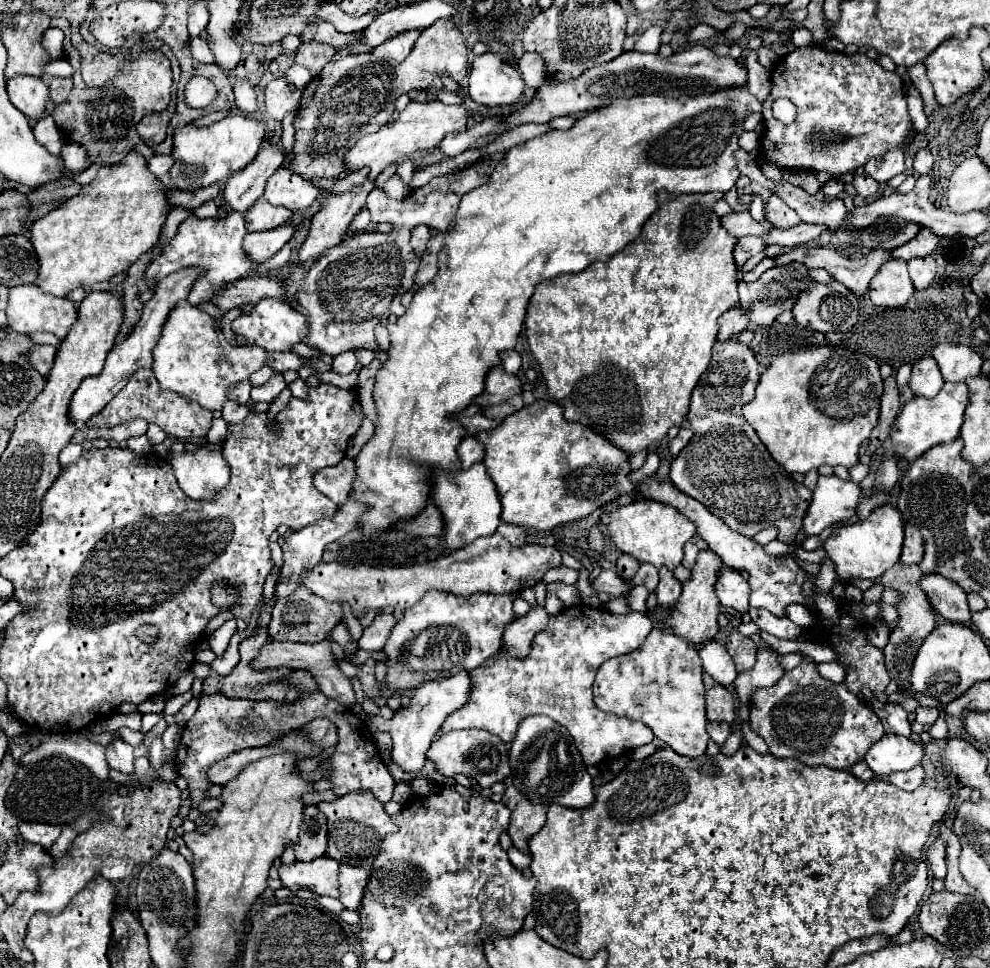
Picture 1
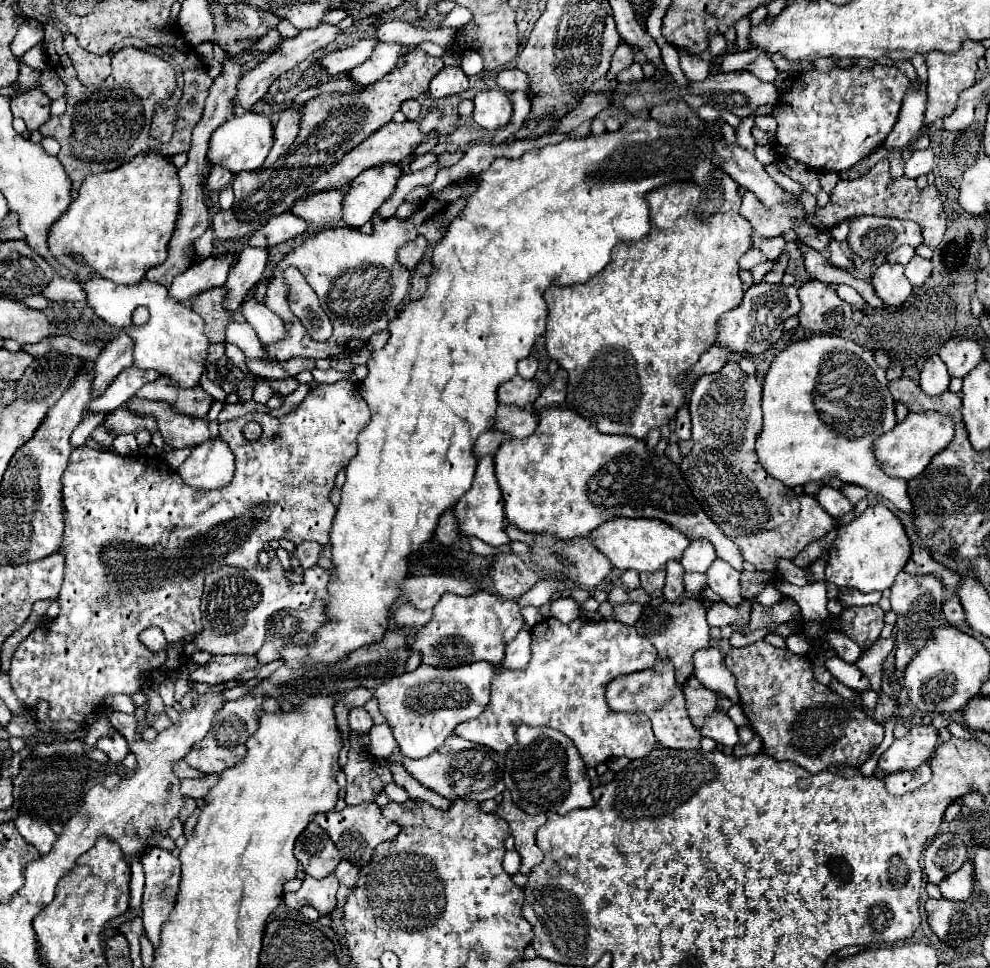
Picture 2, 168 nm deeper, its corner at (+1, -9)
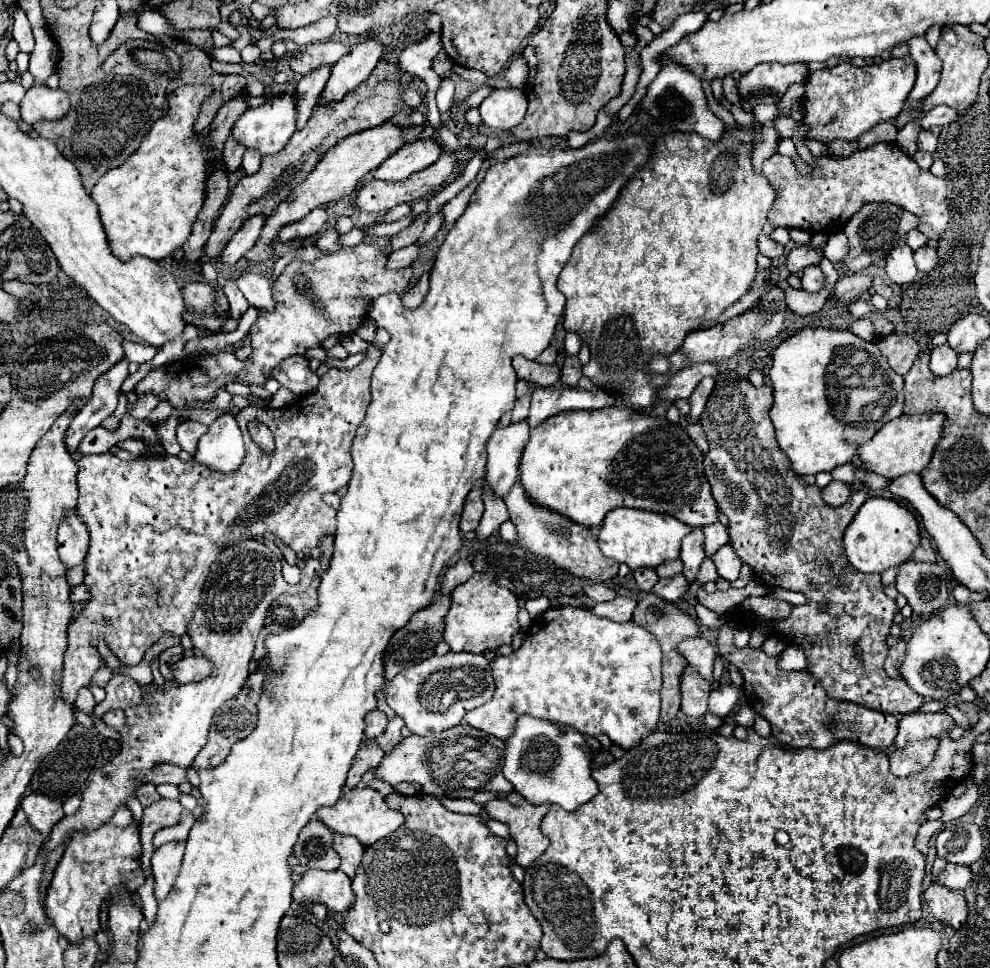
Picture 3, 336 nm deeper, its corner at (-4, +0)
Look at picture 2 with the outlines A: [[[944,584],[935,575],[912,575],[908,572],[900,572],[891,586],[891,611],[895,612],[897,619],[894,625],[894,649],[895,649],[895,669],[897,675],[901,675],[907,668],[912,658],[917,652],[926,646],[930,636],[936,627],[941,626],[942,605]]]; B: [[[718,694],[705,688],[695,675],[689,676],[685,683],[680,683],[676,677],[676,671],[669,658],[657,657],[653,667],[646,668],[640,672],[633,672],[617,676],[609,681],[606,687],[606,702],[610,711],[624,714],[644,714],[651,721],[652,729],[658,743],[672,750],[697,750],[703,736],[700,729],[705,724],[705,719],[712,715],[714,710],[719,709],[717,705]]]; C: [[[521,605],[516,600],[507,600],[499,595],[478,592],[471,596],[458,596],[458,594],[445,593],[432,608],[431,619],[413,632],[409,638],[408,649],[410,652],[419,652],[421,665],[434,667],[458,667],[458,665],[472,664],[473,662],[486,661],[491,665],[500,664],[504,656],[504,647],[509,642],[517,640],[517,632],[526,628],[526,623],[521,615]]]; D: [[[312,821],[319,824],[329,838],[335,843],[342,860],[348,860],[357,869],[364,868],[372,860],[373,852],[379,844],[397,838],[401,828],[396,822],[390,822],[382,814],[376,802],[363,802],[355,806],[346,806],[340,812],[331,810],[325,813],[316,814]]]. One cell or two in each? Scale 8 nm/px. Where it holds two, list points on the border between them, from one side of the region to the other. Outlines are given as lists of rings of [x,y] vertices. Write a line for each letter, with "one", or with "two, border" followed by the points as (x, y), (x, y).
A: one
B: two, border (684, 683), (683, 693), (686, 712), (688, 718), (699, 729)
C: one
D: one

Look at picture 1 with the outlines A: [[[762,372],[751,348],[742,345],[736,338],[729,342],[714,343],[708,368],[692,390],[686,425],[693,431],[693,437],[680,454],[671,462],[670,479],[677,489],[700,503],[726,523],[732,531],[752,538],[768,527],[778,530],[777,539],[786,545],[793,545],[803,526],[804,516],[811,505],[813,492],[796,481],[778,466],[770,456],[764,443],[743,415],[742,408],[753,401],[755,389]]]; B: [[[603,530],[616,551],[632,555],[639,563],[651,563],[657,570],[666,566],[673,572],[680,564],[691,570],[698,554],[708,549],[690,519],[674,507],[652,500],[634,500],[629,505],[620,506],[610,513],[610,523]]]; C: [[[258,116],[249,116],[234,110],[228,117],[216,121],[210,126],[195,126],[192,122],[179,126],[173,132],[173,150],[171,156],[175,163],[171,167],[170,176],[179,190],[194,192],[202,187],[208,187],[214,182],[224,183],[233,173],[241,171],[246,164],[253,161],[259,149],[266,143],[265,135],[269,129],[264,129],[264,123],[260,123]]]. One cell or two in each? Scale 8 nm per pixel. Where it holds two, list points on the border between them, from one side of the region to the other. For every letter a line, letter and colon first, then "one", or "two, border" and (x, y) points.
A: one
B: two, border (696, 534), (684, 544), (681, 563)
C: one

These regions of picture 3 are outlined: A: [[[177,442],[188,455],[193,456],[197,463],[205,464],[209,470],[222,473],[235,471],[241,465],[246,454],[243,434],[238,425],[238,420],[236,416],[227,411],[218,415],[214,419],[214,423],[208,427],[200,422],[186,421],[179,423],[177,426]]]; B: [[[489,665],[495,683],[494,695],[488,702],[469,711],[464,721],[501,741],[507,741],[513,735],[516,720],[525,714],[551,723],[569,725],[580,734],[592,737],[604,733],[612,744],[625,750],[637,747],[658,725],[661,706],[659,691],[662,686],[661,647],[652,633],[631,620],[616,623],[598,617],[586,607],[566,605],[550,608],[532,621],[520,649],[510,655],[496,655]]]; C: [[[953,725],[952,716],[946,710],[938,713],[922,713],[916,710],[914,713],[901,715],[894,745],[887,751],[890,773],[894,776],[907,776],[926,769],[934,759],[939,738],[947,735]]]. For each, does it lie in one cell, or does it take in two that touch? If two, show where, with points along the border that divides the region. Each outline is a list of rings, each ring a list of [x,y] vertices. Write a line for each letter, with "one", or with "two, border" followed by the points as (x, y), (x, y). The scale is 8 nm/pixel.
A: two, border (208, 427), (198, 439), (193, 455)
B: one
C: two, border (938, 738), (936, 736), (919, 738), (900, 747), (893, 745)

